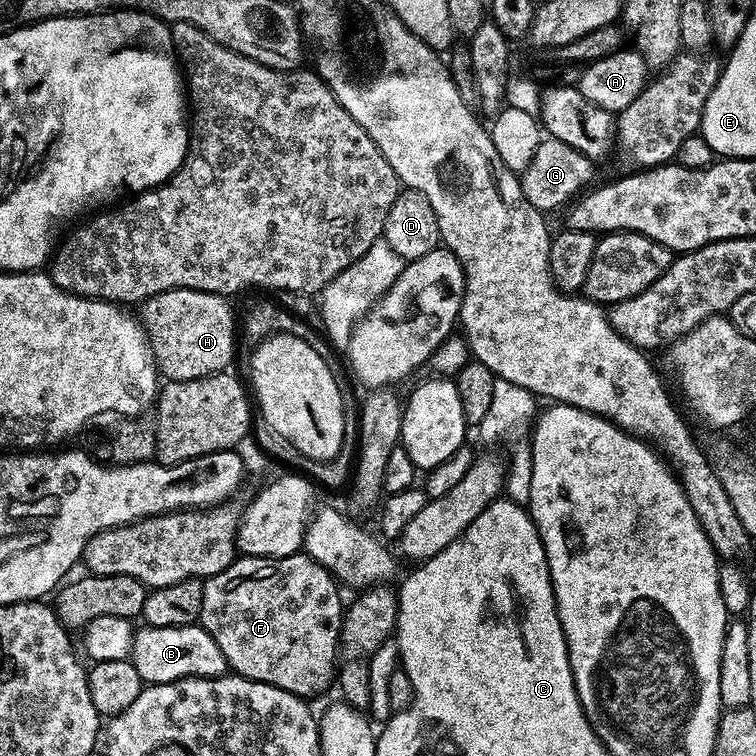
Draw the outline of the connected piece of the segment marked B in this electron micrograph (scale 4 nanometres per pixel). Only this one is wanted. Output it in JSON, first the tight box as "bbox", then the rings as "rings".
{"bbox":[130,627,229,685],"rings":[[[141,627],[136,633],[134,650],[130,657],[132,664],[142,674],[145,685],[173,684],[179,680],[217,680],[229,671],[226,654],[218,650],[218,642],[206,634],[206,630],[191,628]]]}

